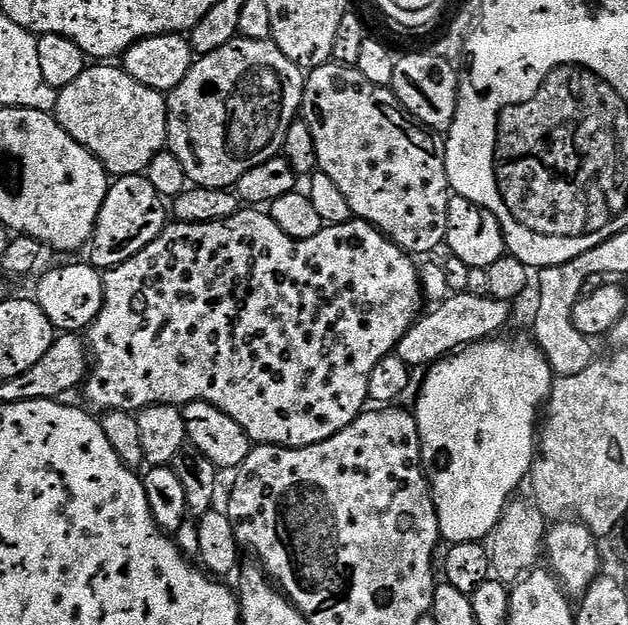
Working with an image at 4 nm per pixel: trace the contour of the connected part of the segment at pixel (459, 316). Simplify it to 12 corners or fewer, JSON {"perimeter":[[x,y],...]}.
{"perimeter":[[454,293],[395,354],[411,369],[496,336],[510,304]]}

